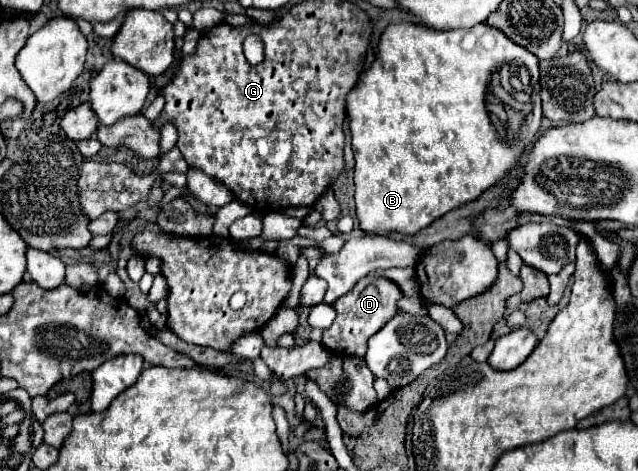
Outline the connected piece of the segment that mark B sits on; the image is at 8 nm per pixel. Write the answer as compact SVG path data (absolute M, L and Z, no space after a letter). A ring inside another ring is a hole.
M412 23L386 27L380 37L376 61L346 99L355 159L355 215L360 229L368 235L390 235L392 231L416 235L448 211L478 199L504 175L508 175L512 169L518 169L524 153L534 145L543 119L543 112L540 115L542 101L538 97L541 90L539 78L538 57L486 23L470 29L454 29L450 33L438 33L436 29L426 29L424 25ZM504 63L524 65L530 71L532 85L536 89L532 95L534 105L538 103L538 109L534 107L534 113L530 113L523 122L518 139L511 142L498 139L494 125L488 121L486 109L490 75Z

